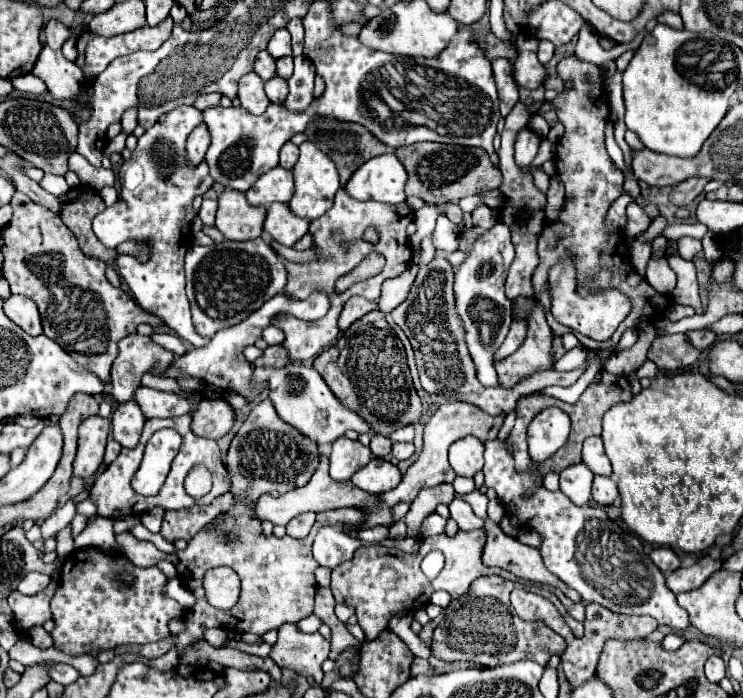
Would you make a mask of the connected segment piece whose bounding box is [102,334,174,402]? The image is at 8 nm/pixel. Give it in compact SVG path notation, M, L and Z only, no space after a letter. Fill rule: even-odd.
M132 334L122 338L120 354L112 366L110 390L104 392L102 400L108 402L126 402L134 398L134 390L140 386L140 380L146 372L156 368L164 374L174 360L174 354L158 344L154 344L148 336Z

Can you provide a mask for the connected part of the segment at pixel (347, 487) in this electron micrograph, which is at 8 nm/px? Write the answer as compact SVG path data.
M320 454L320 464L314 472L314 476L310 478L310 482L302 488L294 488L278 498L274 498L272 494L266 494L266 496L260 496L254 504L254 516L258 520L270 520L272 524L280 524L280 526L286 526L292 518L304 514L304 512L326 512L326 510L336 510L336 508L350 508L350 506L362 506L366 510L370 510L370 518L366 520L364 526L390 526L392 524L392 514L390 514L390 508L382 506L382 502L378 502L378 496L370 496L366 494L364 490L360 490L358 486L354 486L352 482L338 482L338 480L332 480L330 474L328 474L328 456L326 454Z

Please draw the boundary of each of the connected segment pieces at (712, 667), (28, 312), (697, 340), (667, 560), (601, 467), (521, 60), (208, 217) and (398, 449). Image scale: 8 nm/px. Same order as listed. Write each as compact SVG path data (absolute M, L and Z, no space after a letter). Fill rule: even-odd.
M710 656L706 660L706 678L710 682L720 682L726 676L726 666L720 656Z
M12 294L10 298L4 300L4 312L6 312L6 316L8 316L12 322L16 322L18 326L22 326L28 334L32 334L32 336L42 334L40 314L38 314L36 304L34 304L30 298Z
M693 330L687 332L686 335L694 346L700 346L700 350L710 348L716 342L716 333L709 330Z
M666 546L654 548L654 550L650 552L650 558L652 558L652 562L662 570L662 574L666 574L666 576L668 576L672 570L680 568L678 556L676 556L670 548L666 548Z
M590 436L584 440L584 448L582 448L582 462L600 476L610 476L612 474L612 464L604 452L604 442L600 436Z
M526 32L516 38L518 58L514 62L514 80L520 88L538 88L546 78L546 68L538 62L538 40Z
M204 200L204 202L202 202L202 208L200 208L200 212L198 212L198 218L200 218L204 224L214 226L216 206L218 206L218 202L216 202L216 200Z
M394 442L392 444L392 456L398 458L398 460L406 460L414 454L414 444L398 444Z

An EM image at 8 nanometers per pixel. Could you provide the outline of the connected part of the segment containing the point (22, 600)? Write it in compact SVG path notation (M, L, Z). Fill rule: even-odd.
M52 578L52 582L38 594L24 596L24 594L14 590L8 596L8 604L10 604L10 608L14 612L14 620L16 620L16 630L24 632L24 630L28 630L30 626L36 626L36 624L42 626L46 620L52 618L48 602L52 600L56 588L58 588L58 580Z

